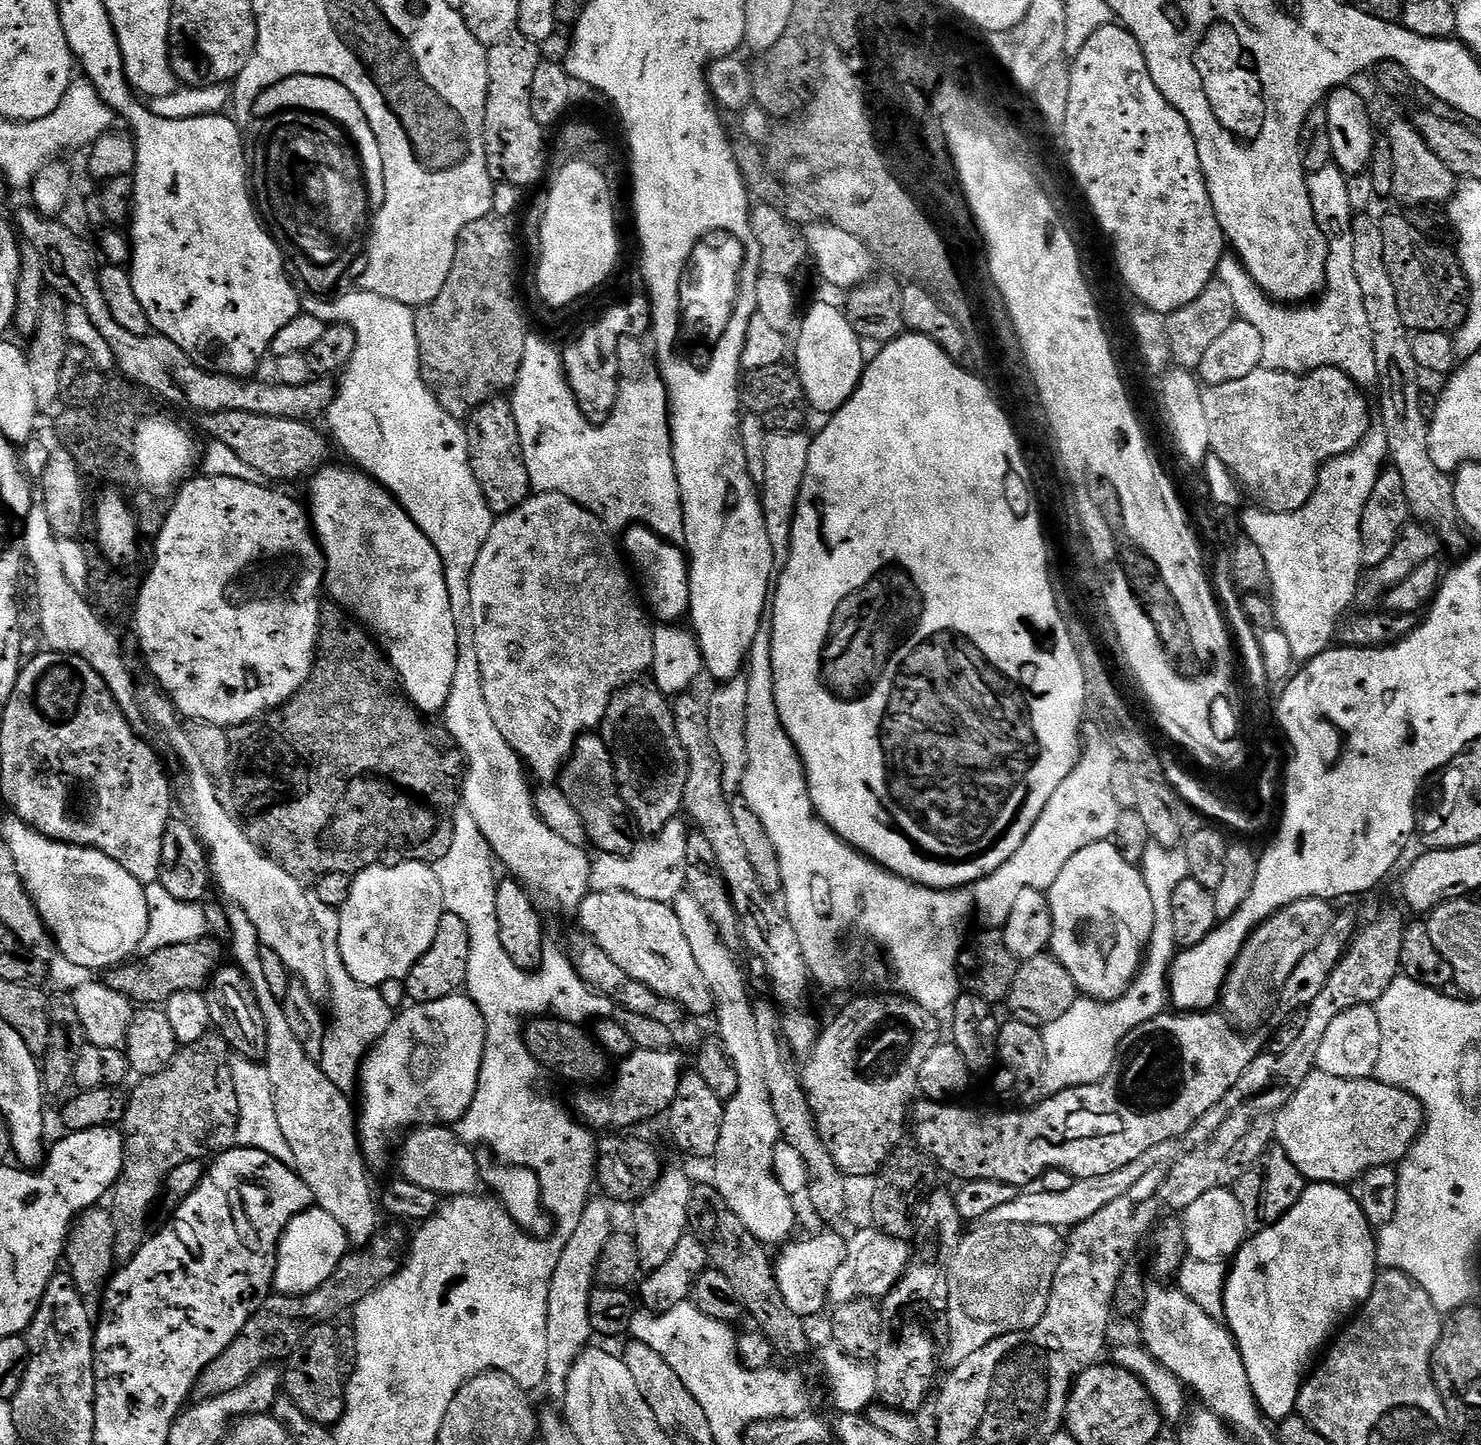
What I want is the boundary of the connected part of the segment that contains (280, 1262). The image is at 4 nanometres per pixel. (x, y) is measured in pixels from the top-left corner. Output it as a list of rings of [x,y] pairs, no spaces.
[[[309,1208],[288,1223],[280,1240],[280,1250],[276,1255],[275,1291],[282,1296],[305,1296],[318,1290],[349,1252],[350,1241],[338,1218],[321,1208]]]

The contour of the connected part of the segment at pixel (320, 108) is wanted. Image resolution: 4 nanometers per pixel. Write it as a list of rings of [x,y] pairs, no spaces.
[[[291,75],[290,78],[268,87],[258,96],[257,101],[254,102],[252,116],[257,121],[266,118],[270,120],[285,111],[308,111],[321,114],[344,129],[360,159],[369,205],[378,210],[386,198],[382,150],[379,149],[378,138],[375,137],[374,130],[371,129],[369,119],[366,118],[366,112],[358,102],[358,98],[355,98],[346,86],[332,78],[323,78],[322,75]]]

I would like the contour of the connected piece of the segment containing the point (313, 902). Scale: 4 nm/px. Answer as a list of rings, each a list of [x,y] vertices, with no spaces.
[[[315,890],[308,892],[308,901],[314,914],[314,922],[318,922],[318,930],[322,934],[322,946],[326,946],[326,974],[329,1001],[330,1005],[332,1004],[330,1025],[323,1040],[323,1052],[318,1063],[330,1082],[348,1096],[357,1089],[358,1069],[364,1057],[392,1025],[394,1010],[386,1005],[379,988],[367,987],[362,982],[354,982],[354,978],[350,978],[350,970],[346,970],[346,962],[342,962],[342,954],[338,950],[339,911],[323,903]]]

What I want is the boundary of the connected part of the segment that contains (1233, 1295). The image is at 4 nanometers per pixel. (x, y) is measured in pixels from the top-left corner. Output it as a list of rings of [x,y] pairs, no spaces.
[[[1309,1183],[1304,1189],[1302,1198],[1298,1198],[1296,1205],[1282,1219],[1271,1224],[1269,1228],[1259,1229],[1255,1234],[1249,1235],[1243,1246],[1236,1251],[1236,1255],[1231,1257],[1230,1267],[1224,1277],[1223,1319],[1226,1321],[1228,1331],[1236,1339],[1236,1345],[1242,1354],[1242,1362],[1246,1366],[1246,1374],[1250,1378],[1250,1386],[1254,1390],[1254,1398],[1258,1402],[1260,1412],[1264,1415],[1265,1420],[1279,1422],[1296,1412],[1300,1385],[1305,1379],[1306,1373],[1313,1367],[1314,1361],[1321,1355],[1325,1345],[1333,1339],[1337,1329],[1341,1327],[1340,1319],[1348,1315],[1351,1317],[1357,1309],[1367,1302],[1368,1296],[1374,1288],[1377,1275],[1376,1232],[1370,1227],[1366,1214],[1362,1214],[1362,1206],[1358,1206],[1358,1202],[1354,1202],[1351,1191],[1339,1184]]]

